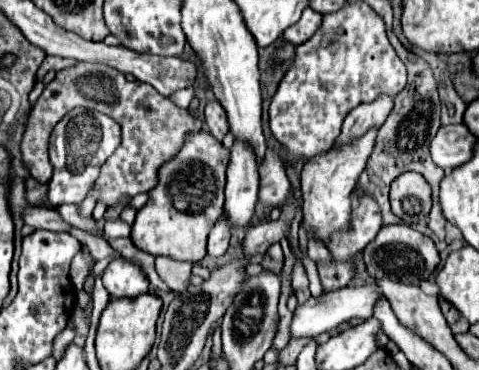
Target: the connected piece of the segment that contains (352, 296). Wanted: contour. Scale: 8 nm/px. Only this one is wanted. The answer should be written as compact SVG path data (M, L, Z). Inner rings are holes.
M368 281L366 285L360 285L360 287L344 287L344 289L336 289L330 293L322 293L318 299L310 297L304 305L300 305L294 311L294 319L290 325L292 337L294 339L306 337L306 335L318 337L320 333L330 331L330 329L334 329L334 327L338 327L350 319L370 319L372 311L374 311L374 303L380 297L382 297L382 291L374 281Z

